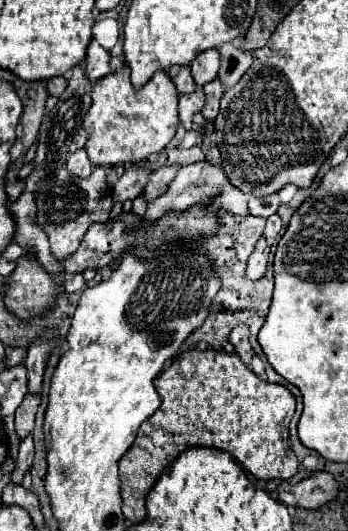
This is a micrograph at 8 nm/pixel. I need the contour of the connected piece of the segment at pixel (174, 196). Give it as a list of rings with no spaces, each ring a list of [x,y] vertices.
[[[201,161],[181,167],[167,191],[147,205],[147,211],[141,219],[143,223],[155,223],[169,211],[185,211],[199,201],[211,199],[225,183],[227,177],[219,165]]]

